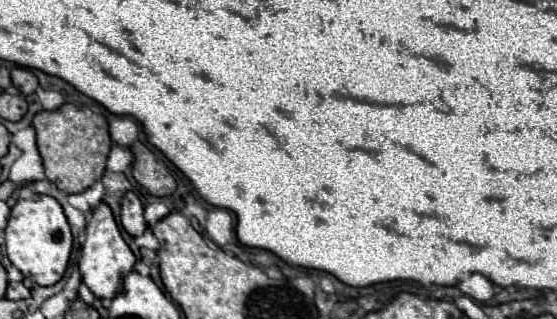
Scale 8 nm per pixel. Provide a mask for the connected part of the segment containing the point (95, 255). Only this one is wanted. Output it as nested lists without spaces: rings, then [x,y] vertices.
[[[101,202],[93,210],[93,218],[87,224],[87,236],[81,246],[81,260],[79,260],[79,270],[81,278],[87,284],[87,288],[95,294],[95,298],[113,298],[119,292],[119,286],[123,284],[123,278],[133,270],[133,264],[137,258],[133,256],[131,248],[123,240],[117,222],[105,202]]]

